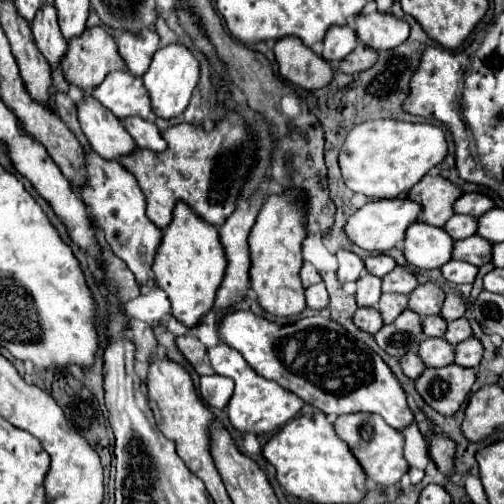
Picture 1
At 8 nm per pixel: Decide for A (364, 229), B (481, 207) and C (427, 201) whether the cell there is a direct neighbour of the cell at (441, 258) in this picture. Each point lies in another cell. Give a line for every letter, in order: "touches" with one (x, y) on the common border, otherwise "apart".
A: touches (405, 232)
B: apart
C: touches (430, 224)

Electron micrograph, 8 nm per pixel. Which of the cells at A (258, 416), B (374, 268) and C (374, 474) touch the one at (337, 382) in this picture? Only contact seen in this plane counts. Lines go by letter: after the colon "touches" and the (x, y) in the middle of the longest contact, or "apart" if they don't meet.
A: touches (261, 374)
B: apart
C: touches (373, 413)

